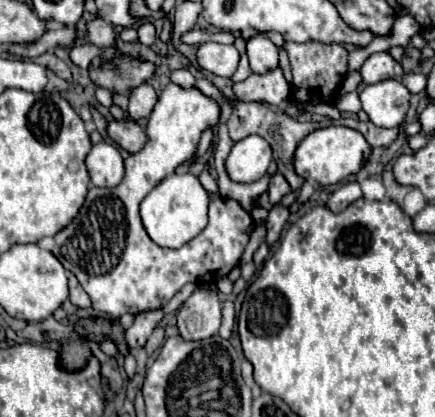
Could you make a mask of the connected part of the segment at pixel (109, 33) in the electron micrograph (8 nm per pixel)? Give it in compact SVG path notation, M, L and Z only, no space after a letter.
M94 18L92 22L88 22L88 28L86 28L86 36L88 36L88 42L104 48L108 44L112 44L116 40L116 34L114 34L114 26L104 22L102 18Z

